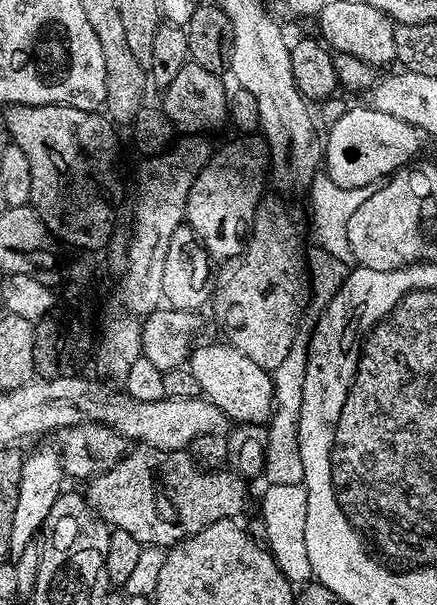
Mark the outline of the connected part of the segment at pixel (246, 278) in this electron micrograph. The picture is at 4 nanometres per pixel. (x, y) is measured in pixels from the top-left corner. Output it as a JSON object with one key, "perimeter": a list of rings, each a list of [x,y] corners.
{"perimeter":[[[261,198],[252,218],[252,226],[246,236],[244,250],[232,259],[223,260],[220,272],[214,275],[214,303],[216,319],[224,330],[223,338],[238,353],[246,353],[254,365],[262,365],[269,373],[279,372],[290,345],[294,345],[294,333],[298,333],[300,319],[308,307],[309,280],[306,258],[306,231],[300,228],[296,215],[280,199]]]}

